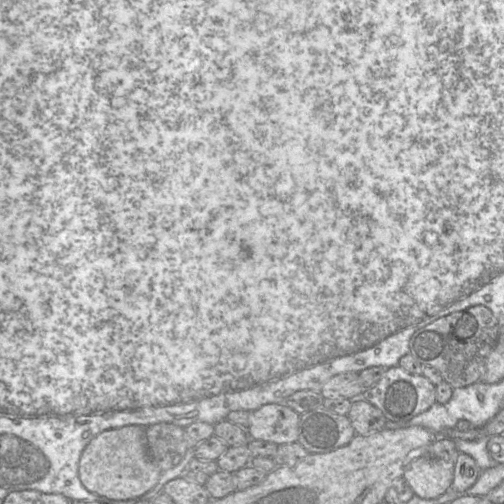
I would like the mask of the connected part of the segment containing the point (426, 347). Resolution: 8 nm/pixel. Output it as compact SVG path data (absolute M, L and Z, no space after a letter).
M476 305L476 306L469 307L465 310L453 312L451 314L443 316L427 325L425 325L425 320L419 320L412 324L416 324L417 329L419 330L417 330L410 338L409 354L411 354L422 366L430 366L437 369L442 375L443 380L446 381L453 389L459 388L459 387L465 387L467 385L474 384L481 380L481 377L483 376L486 370L486 362L487 362L488 356L493 350L494 346L496 345L496 342L498 340L498 333L499 333L498 320L488 308L482 305Z

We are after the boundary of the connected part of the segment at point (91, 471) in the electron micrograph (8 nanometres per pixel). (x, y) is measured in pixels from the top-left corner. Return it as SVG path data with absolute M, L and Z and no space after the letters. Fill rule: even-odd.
M126 425L96 435L84 448L79 461L79 479L90 492L115 500L139 498L157 484L162 471L150 457L145 427Z

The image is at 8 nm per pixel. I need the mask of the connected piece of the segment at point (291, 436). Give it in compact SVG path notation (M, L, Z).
M263 405L250 414L248 436L251 440L268 441L277 445L296 442L299 416L284 405Z

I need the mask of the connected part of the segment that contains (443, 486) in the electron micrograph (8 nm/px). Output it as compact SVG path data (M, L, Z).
M424 455L410 462L403 478L413 493L422 499L434 499L451 488L455 463Z

